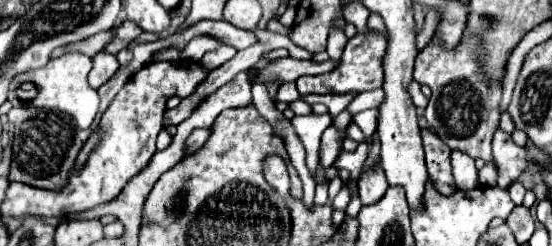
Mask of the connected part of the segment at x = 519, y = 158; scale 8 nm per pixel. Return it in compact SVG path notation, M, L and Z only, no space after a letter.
M496 130L492 138L492 154L498 164L498 186L510 186L528 166L526 148L518 146L508 132Z

